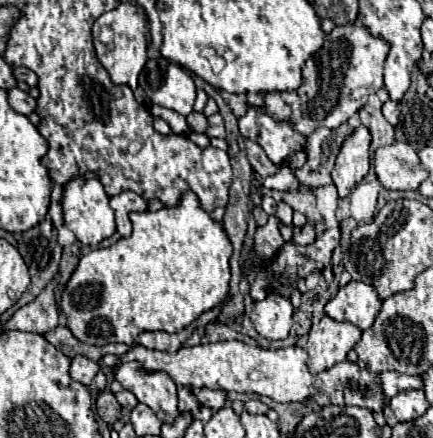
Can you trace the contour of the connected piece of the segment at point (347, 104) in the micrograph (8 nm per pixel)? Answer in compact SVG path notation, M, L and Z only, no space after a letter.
M362 24L336 26L326 36L324 46L316 52L318 64L314 64L314 56L310 56L310 62L306 62L302 68L302 86L282 94L266 92L262 110L266 110L266 114L274 114L278 122L290 122L294 130L306 136L310 136L320 126L338 128L368 102L370 92L376 92L384 86L382 66L388 48L390 46L386 40L374 38Z

